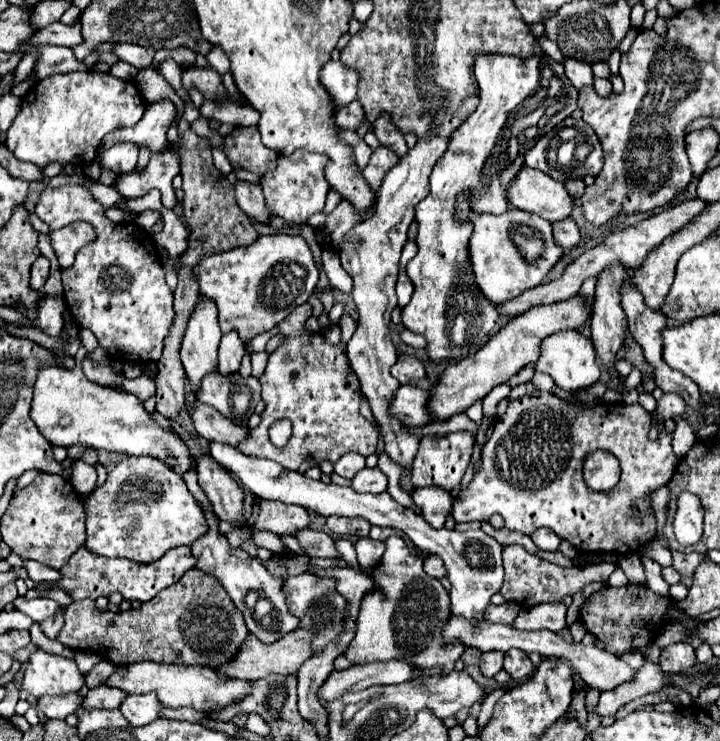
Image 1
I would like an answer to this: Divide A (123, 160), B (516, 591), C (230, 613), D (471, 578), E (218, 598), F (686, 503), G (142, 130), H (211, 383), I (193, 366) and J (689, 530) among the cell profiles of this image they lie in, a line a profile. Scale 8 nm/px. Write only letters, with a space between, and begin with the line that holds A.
A
B
C E
D
F J
G
H
I

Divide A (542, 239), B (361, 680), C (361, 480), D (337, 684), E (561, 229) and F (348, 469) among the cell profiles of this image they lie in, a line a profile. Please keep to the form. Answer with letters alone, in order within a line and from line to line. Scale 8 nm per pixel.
A
B D
C
E
F

